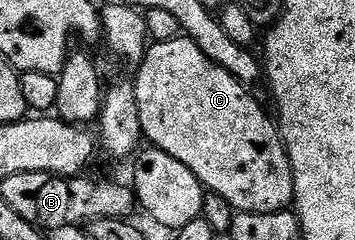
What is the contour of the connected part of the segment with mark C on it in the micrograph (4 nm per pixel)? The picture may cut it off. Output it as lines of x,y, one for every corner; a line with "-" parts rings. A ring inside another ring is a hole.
179,37
163,43
151,42
133,80
143,136
153,146
176,157
176,161
188,165
207,192
224,197
235,212
272,213
285,211
293,204
294,174
275,120
271,116
269,119
265,109
250,96
251,88
232,77
228,69
216,65
216,61
204,57
193,39

